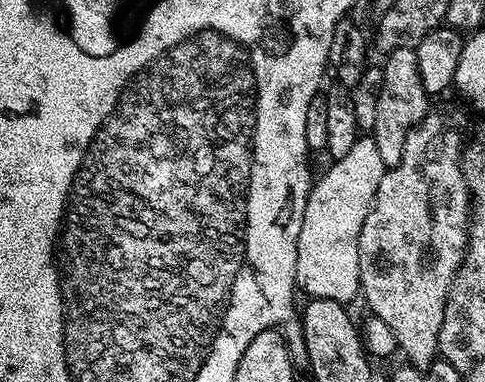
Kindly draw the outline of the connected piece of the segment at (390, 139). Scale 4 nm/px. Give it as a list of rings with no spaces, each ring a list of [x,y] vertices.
[[[396,49],[384,58],[381,65],[383,87],[379,91],[379,103],[375,107],[375,123],[371,130],[372,139],[379,149],[380,158],[388,167],[397,165],[403,155],[403,143],[407,135],[425,118],[431,108],[430,94],[425,92],[423,79],[419,79],[416,49]]]

